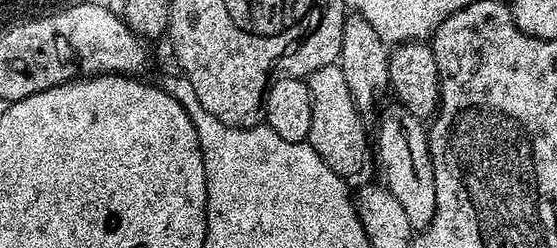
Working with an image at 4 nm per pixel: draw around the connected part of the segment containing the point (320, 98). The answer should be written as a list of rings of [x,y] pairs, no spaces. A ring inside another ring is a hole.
[[[335,64],[333,66],[321,66],[316,68],[305,79],[306,87],[310,90],[312,96],[312,124],[310,125],[309,144],[317,152],[320,160],[332,168],[341,178],[347,180],[353,179],[353,174],[358,174],[366,166],[366,157],[371,157],[372,148],[366,144],[366,126],[363,115],[359,114],[352,92],[348,88],[348,83],[344,81],[344,72],[342,67]]]

